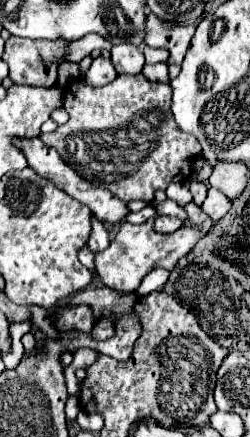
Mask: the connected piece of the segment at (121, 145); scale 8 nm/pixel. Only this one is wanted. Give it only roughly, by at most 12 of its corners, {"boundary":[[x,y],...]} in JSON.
{"boundary":[[73,81],[41,141],[121,201],[193,173],[171,85]]}

